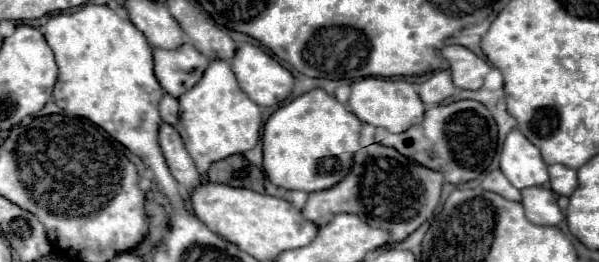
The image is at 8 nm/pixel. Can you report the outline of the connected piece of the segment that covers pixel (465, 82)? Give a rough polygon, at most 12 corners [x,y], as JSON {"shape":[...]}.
{"shape":[[445,46],[453,84],[479,90],[491,70],[487,60],[463,46]]}

